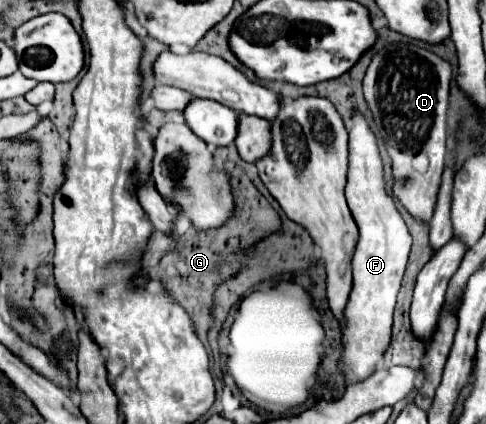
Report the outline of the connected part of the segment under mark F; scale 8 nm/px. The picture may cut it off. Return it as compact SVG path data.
M353 114L353 126L349 130L349 176L345 188L347 204L359 226L359 244L353 258L353 290L345 308L345 326L341 328L343 362L341 370L347 376L347 360L353 364L357 380L365 380L377 370L389 348L395 298L405 272L411 236L395 208L393 198L385 190L383 162L377 150L375 134L361 114Z

